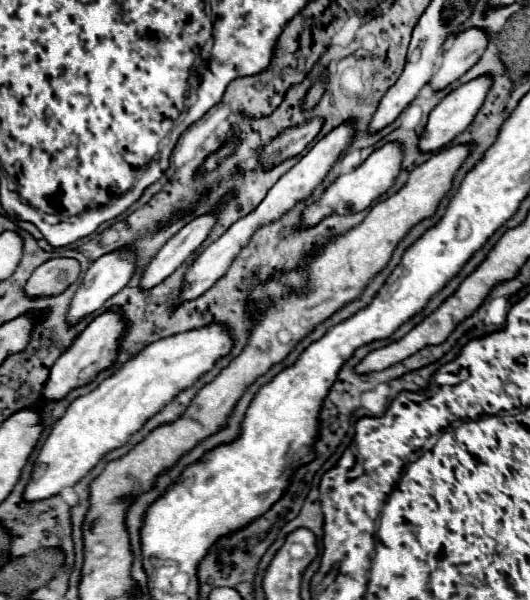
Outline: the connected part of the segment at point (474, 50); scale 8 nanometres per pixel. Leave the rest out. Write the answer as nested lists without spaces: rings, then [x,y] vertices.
[[[468,28],[460,32],[454,42],[450,42],[442,54],[442,64],[434,72],[430,86],[432,90],[444,90],[448,84],[466,74],[482,56],[488,46],[488,34],[478,28]]]

